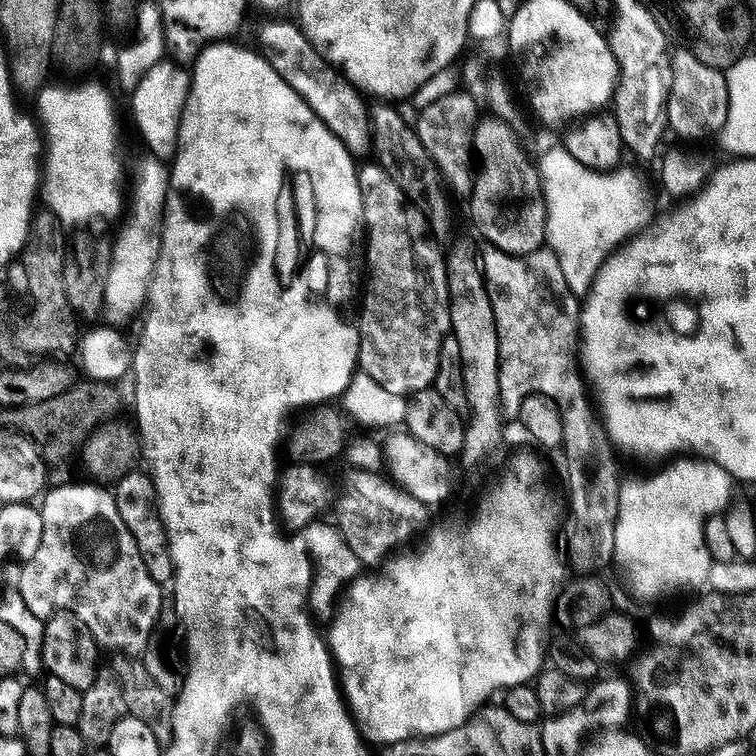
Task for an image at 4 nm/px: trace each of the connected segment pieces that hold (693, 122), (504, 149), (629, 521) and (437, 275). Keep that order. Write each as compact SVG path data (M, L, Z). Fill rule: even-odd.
M680 46L671 53L672 57L672 81L668 91L668 106L666 115L668 118L668 128L676 131L681 136L681 141L692 142L688 140L704 140L707 136L715 137L727 116L728 92L727 78L725 73L714 66L706 66L706 62L698 62L694 54L687 48Z
M484 114L476 121L472 134L472 147L475 159L480 159L479 170L475 173L468 208L472 211L472 224L488 239L487 243L494 248L501 248L515 256L525 256L546 242L546 202L544 187L540 181L540 169L535 159L528 157L526 149L516 137L517 129L493 114Z
M684 454L672 458L645 480L625 479L618 498L618 522L614 526L615 563L624 567L624 574L636 596L654 597L666 588L696 588L707 585L713 561L703 537L704 523L712 516L721 515L733 499L734 481L722 466L712 460Z
M395 181L392 184L359 184L362 190L363 218L366 227L366 262L368 284L358 319L360 330L359 367L370 374L378 385L390 394L407 397L435 381L439 358L452 328L452 301L449 294L448 265L444 250L440 250L428 220Z

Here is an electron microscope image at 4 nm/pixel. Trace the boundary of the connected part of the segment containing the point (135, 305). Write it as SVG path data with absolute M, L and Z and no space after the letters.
M146 154L140 159L130 186L130 197L123 224L112 246L112 260L105 286L103 321L110 326L123 326L143 309L153 267L161 249L161 226L164 219L165 198L168 196L169 167L158 157Z

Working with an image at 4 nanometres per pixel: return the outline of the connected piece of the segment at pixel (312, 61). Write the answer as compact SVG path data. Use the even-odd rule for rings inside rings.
M268 18L256 32L259 51L265 60L278 70L280 77L322 118L322 122L348 147L353 157L361 158L373 151L372 129L369 127L369 109L358 89L344 79L304 36L299 23Z

